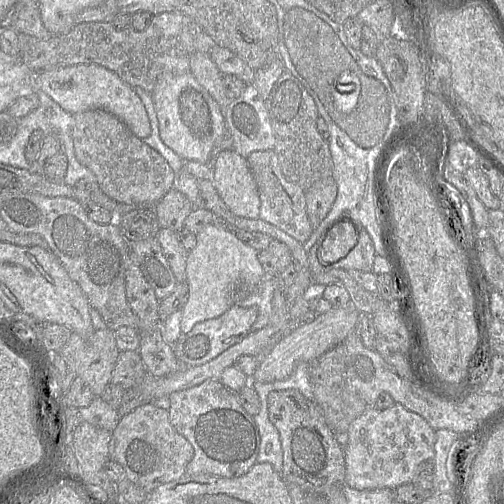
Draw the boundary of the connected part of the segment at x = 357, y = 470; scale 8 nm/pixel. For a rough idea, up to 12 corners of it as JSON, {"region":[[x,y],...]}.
{"region":[[399,403],[371,407],[340,437],[345,484],[411,483],[435,433]]}

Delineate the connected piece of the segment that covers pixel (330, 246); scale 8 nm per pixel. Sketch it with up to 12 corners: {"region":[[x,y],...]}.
{"region":[[351,218],[333,223],[318,258],[336,262],[353,249],[357,230]]}

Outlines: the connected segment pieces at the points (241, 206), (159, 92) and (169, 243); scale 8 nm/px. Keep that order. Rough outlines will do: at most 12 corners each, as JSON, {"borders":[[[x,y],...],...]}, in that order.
{"borders":[[[216,156],[212,183],[236,216],[259,218],[260,198],[247,160]],[[192,73],[162,75],[152,92],[164,144],[208,162],[227,130]],[[161,227],[156,235],[178,283],[186,283],[189,251],[177,232]]]}

